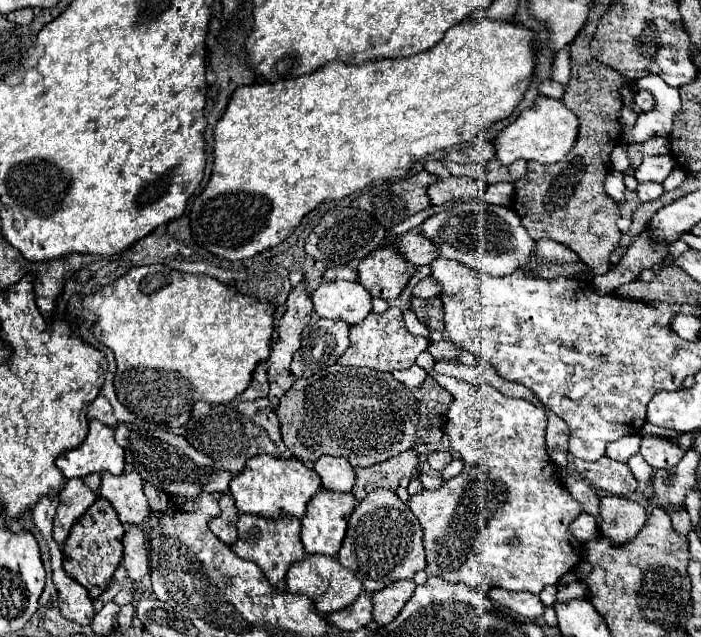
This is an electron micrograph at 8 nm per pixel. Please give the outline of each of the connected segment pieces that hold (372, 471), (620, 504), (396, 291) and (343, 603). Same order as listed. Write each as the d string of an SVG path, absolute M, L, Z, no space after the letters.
M407 450L381 464L357 468L357 482L353 488L355 498L363 500L371 490L377 490L377 488L389 488L395 492L403 478L419 476L417 462L419 462L419 456L413 450Z
M607 496L601 500L601 532L609 534L613 542L629 542L637 536L637 532L647 522L647 510L621 496Z
M383 246L371 252L359 264L359 282L373 298L391 300L401 294L407 286L409 276L415 272L413 264L401 258L393 246Z
M307 554L301 562L293 564L285 576L285 586L293 594L297 594L297 592L307 594L315 602L315 608L321 614L331 614L331 612L347 608L363 592L361 582L355 578L355 574L349 568L343 568L337 562L337 558L323 556L323 554L313 554L313 556Z

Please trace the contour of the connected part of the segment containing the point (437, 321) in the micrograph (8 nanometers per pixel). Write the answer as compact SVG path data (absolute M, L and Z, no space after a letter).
M439 296L433 298L411 298L409 310L415 312L419 322L433 330L443 330L443 302Z

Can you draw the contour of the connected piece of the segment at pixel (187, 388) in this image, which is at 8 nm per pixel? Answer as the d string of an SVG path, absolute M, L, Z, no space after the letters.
M151 264L151 266L135 266L131 268L127 274L123 274L121 278L117 278L115 282L111 282L109 286L105 286L103 290L89 294L83 298L83 306L91 312L97 314L97 324L93 328L95 338L101 344L107 344L113 352L115 352L115 360L117 360L117 372L115 372L115 390L117 390L117 398L121 404L125 404L133 414L137 414L139 418L147 418L153 420L155 424L167 424L169 420L175 418L177 426L185 426L187 424L187 412L191 410L193 402L197 400L205 400L211 404L223 404L223 402L231 402L235 400L251 382L251 374L255 370L255 366L263 360L269 358L271 352L271 338L273 338L273 306L255 302L249 296L243 294L231 294L229 286L221 284L219 280L211 278L211 276L197 276L197 274L185 274L185 272L177 272L171 270L165 264Z

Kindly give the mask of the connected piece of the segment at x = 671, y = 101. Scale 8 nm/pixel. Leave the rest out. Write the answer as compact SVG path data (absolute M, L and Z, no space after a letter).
M645 76L635 82L637 90L649 90L655 98L655 108L651 112L645 112L637 118L635 126L627 134L627 144L631 142L645 142L651 136L663 136L667 138L673 128L673 116L681 108L679 90L671 88L661 76Z

